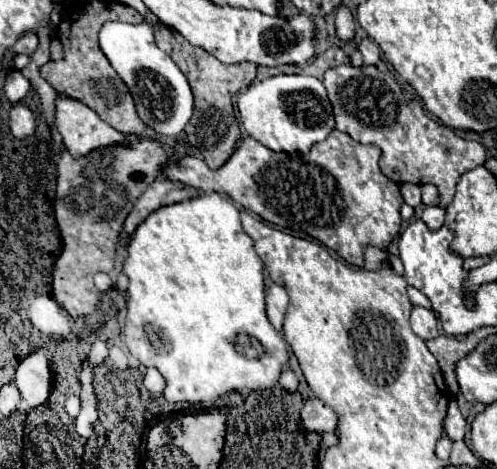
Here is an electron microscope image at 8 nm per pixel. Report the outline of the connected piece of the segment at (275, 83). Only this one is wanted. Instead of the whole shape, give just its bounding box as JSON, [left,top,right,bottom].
[237,74,335,154]

